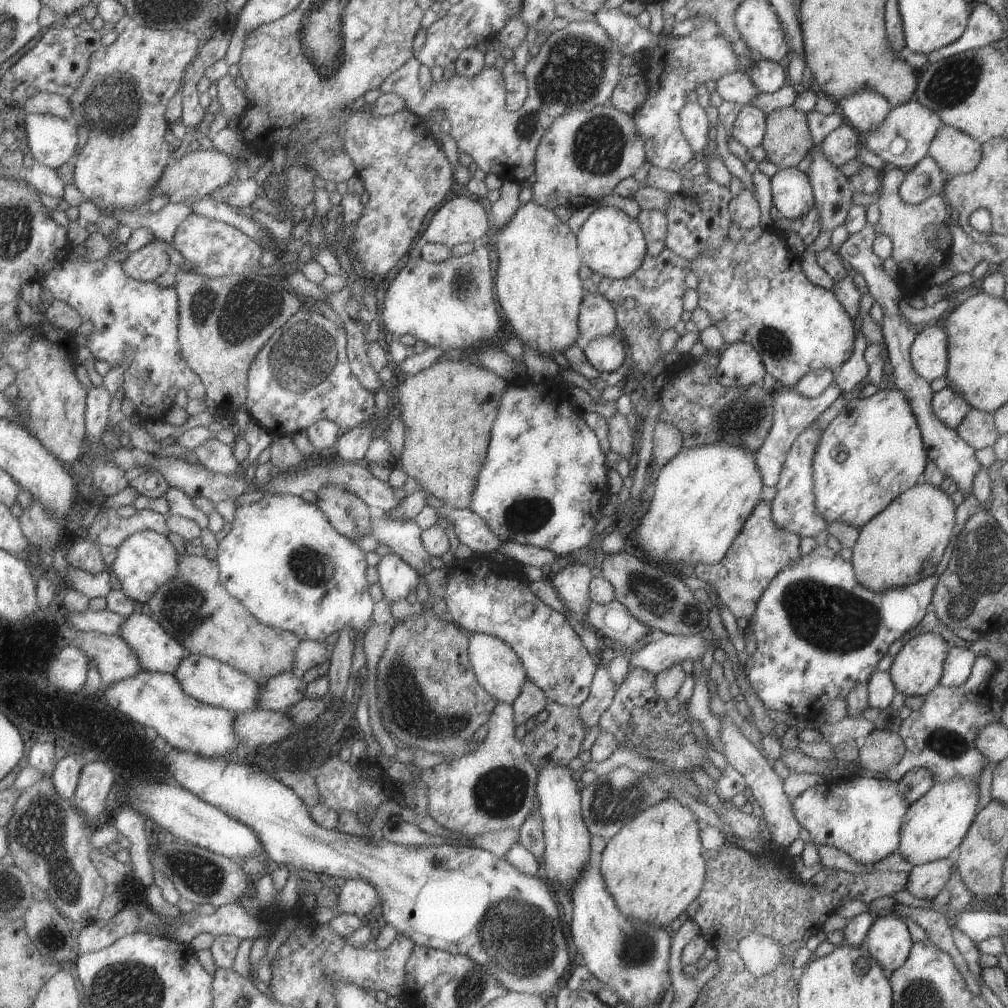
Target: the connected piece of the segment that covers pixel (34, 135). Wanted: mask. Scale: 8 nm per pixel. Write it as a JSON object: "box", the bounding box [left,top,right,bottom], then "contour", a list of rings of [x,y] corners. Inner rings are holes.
{"box":[24,114,82,169],"contour":[[[52,114],[24,117],[27,145],[35,162],[56,169],[73,161],[73,154],[78,158],[82,150],[77,151],[76,123]]]}

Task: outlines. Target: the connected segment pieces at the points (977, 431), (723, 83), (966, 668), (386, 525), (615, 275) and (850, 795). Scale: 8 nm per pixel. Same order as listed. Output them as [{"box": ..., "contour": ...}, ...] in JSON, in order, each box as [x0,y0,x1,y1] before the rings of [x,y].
[{"box":[955,407,998,450],"contour":[[[970,407],[955,431],[959,438],[974,450],[985,448],[985,446],[992,447],[998,438],[992,413],[986,413],[973,407]]]},{"box":[716,71,758,106],"contour":[[[733,71],[716,80],[716,91],[723,101],[736,102],[743,106],[748,104],[755,93],[758,93],[750,82],[751,79],[746,71]]]},{"box":[940,646,975,687],"contour":[[[949,646],[942,664],[940,684],[944,687],[956,687],[965,682],[975,660],[974,652],[967,647]]]},{"box":[371,508,431,575],"contour":[[[371,508],[372,536],[401,556],[401,560],[414,568],[420,575],[431,572],[429,565],[430,554],[424,549],[419,535],[421,530],[417,528],[414,519],[406,522],[389,518],[384,515],[384,510]]]},{"box":[576,207,646,279],"contour":[[[613,207],[592,208],[576,235],[582,264],[591,272],[610,279],[624,279],[641,266],[646,255],[646,240],[636,219]]]},{"box":[790,776,909,865],"contour":[[[845,776],[829,783],[813,781],[807,789],[790,799],[794,817],[799,826],[809,833],[815,845],[827,845],[842,850],[862,865],[873,865],[896,850],[901,821],[909,804],[898,793],[898,784],[871,776]]]}]

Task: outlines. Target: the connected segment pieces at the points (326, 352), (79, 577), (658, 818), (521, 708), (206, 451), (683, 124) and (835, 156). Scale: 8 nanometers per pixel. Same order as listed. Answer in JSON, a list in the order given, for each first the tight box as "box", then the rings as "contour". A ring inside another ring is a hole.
[{"box":[247,296,378,435],"contour":[[[310,296],[302,297],[303,309],[293,315],[262,348],[252,362],[248,376],[247,409],[251,419],[272,435],[291,435],[301,432],[323,419],[337,422],[343,428],[372,424],[378,418],[376,393],[371,392],[352,369],[348,355],[346,327],[331,322],[315,309]]]},{"box":[65,565,113,598],"contour":[[[68,565],[69,578],[65,579],[69,588],[85,594],[88,598],[95,598],[99,596],[106,597],[113,591],[113,576],[111,571],[105,569],[102,573],[96,575],[83,569],[76,569]]]},{"box":[599,797,705,928],"contour":[[[671,797],[639,811],[606,840],[599,870],[605,890],[624,917],[665,928],[698,895],[705,861],[696,821],[689,809]]]},{"box":[510,678,548,726],"contour":[[[526,678],[521,692],[510,706],[514,712],[514,725],[519,726],[528,718],[535,717],[547,703],[548,698],[543,694],[543,691]]]},{"box":[193,437,243,473],"contour":[[[216,437],[206,440],[203,444],[193,449],[198,461],[218,473],[239,473],[243,465],[236,459],[234,444],[225,444]]]},{"box":[678,101,707,152],"contour":[[[685,101],[684,105],[679,109],[678,123],[680,131],[687,139],[691,150],[695,152],[704,151],[707,140],[707,116],[704,108],[698,101]]]},{"box":[820,122,861,167],"contour":[[[843,122],[828,133],[820,145],[826,159],[838,167],[857,156],[857,148],[861,143],[861,134],[852,125]]]}]

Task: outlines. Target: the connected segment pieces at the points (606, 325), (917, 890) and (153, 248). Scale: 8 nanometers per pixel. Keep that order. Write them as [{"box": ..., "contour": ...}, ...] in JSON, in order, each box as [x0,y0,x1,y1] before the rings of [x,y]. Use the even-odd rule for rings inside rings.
[{"box":[577,292,621,344],"contour":[[[585,292],[580,302],[577,328],[579,344],[607,335],[621,338],[612,304],[599,293]]]},{"box":[904,858,951,901],"contour":[[[947,858],[924,865],[913,865],[908,872],[904,888],[915,898],[930,901],[936,894],[945,890],[943,886],[949,878],[949,868],[951,864]]]},{"box":[123,239,173,282],"contour":[[[153,239],[147,246],[129,254],[123,261],[124,271],[135,280],[143,282],[153,281],[161,274],[171,272],[167,245],[171,247],[173,244],[165,239]]]}]

